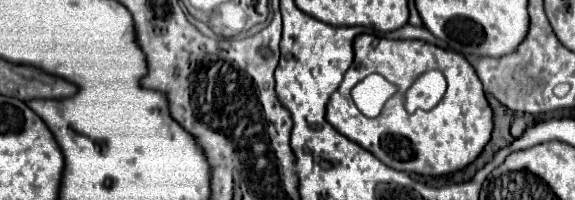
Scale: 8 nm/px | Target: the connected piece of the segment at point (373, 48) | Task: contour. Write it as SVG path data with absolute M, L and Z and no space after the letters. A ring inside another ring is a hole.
M372 34L356 36L354 62L328 100L326 120L340 134L372 152L386 166L428 176L446 176L466 168L482 152L492 132L492 110L474 68L462 54L438 48L424 40L388 40ZM428 70L440 70L448 82L444 98L428 112L418 110L408 114L404 106L390 104L378 118L366 118L352 104L350 90L372 72L382 74L390 82L414 82Z

